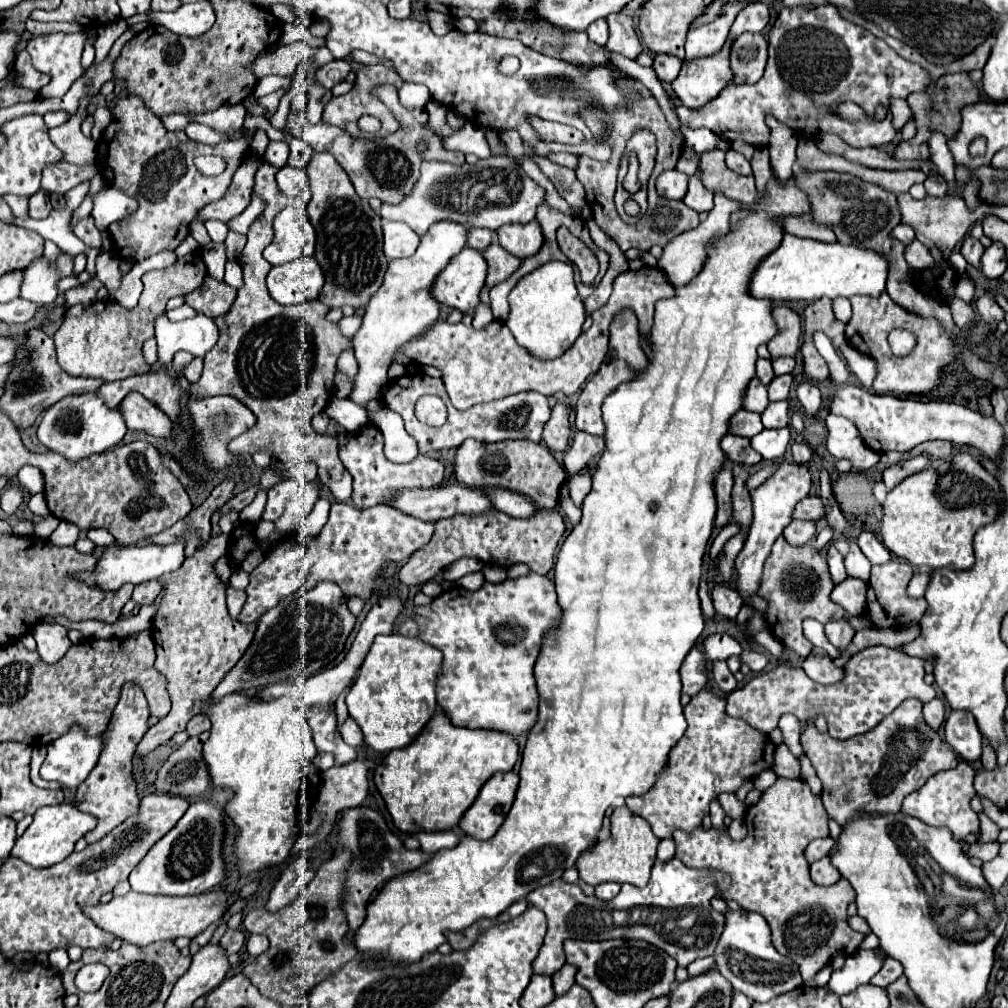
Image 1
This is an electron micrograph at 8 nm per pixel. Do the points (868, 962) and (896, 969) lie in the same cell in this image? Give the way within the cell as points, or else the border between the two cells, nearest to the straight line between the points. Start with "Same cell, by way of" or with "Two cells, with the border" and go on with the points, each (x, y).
Two cells, with the border (871, 983), (871, 979), (882, 969), (884, 960), (886, 958)

